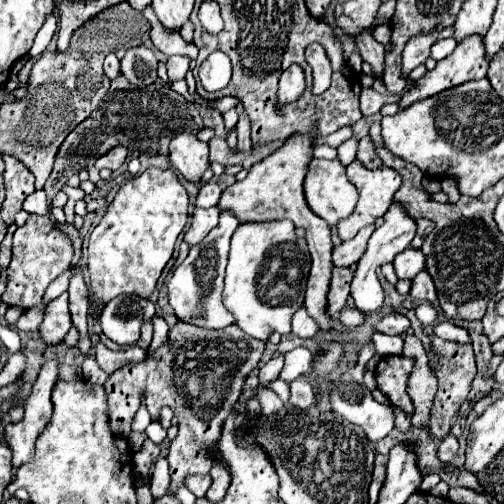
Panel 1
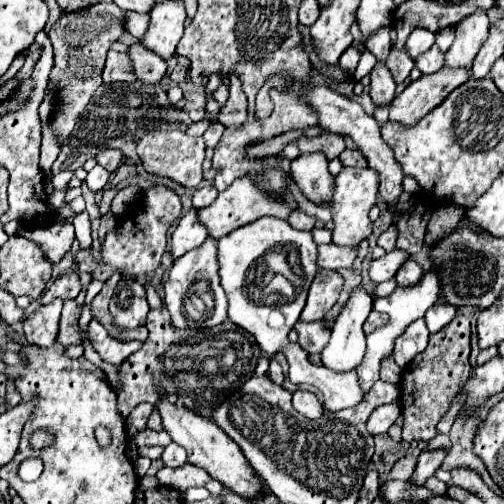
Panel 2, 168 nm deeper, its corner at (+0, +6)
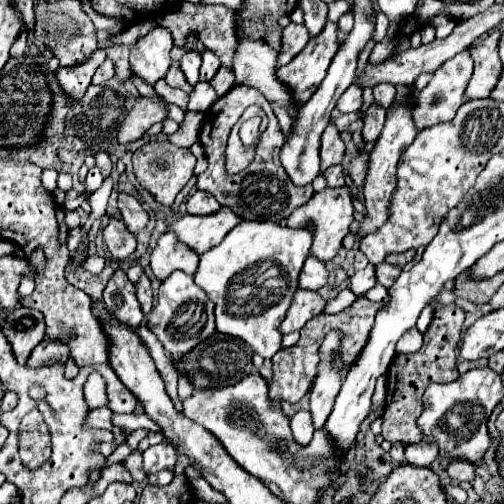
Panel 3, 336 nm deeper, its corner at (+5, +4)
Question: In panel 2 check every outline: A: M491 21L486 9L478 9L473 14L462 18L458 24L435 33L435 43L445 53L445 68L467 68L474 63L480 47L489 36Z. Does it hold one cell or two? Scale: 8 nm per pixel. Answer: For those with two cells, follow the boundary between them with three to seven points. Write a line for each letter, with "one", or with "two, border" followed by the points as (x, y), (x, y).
A: two, border (454, 27), (454, 39), (445, 53)

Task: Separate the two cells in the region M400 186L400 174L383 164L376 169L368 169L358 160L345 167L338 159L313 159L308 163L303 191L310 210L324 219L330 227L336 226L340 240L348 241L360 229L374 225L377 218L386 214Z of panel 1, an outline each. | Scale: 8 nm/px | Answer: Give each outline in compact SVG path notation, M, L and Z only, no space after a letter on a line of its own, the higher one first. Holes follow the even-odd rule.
M313 159L308 163L308 172L303 182L304 197L310 210L324 219L329 226L336 226L340 220L348 218L355 210L357 188L349 183L346 167L338 159Z
M354 160L346 167L346 176L349 183L357 188L357 203L354 212L337 224L338 238L342 241L352 239L360 229L374 225L377 218L383 217L393 203L394 194L401 186L400 174L383 164L376 169L368 169L364 167L363 163Z

